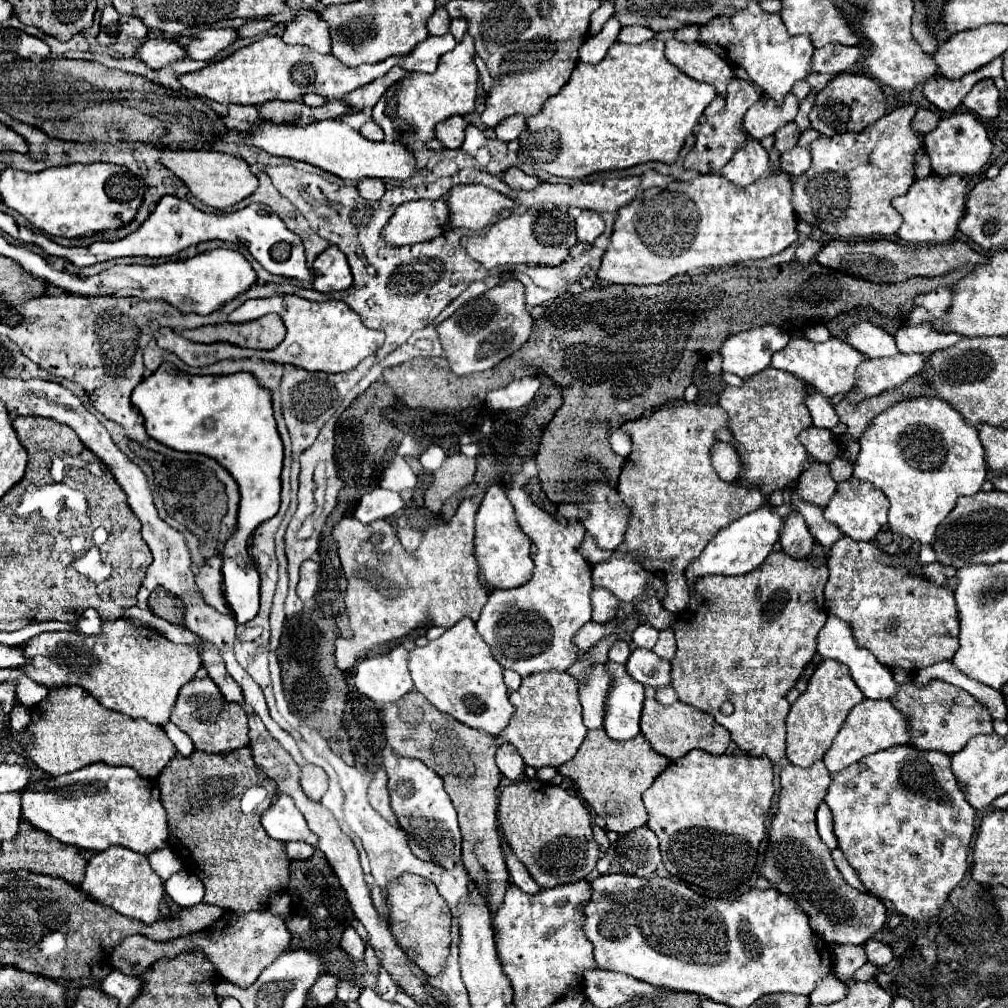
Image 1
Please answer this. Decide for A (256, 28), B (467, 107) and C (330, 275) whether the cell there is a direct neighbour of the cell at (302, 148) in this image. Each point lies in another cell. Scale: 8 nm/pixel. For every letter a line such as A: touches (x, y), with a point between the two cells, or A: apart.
A: apart
B: touches (397, 143)
C: apart

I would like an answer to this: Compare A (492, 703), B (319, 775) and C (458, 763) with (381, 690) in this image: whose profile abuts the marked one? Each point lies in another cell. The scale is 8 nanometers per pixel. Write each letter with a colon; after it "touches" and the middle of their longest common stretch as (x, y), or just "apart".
A: touches (409, 671)
B: apart
C: touches (400, 698)

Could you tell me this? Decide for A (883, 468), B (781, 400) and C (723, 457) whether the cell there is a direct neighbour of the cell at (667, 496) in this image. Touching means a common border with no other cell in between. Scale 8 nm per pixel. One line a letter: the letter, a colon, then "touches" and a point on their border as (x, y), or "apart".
A: apart
B: touches (752, 488)
C: touches (714, 467)

